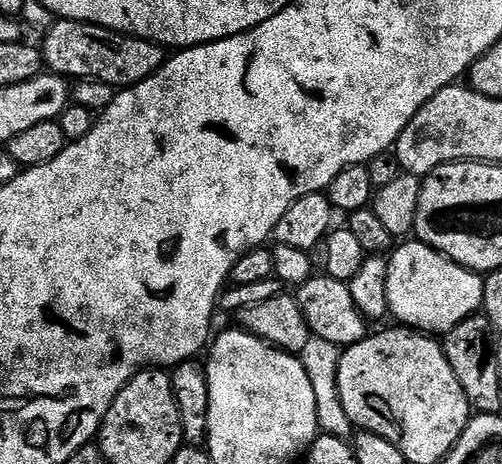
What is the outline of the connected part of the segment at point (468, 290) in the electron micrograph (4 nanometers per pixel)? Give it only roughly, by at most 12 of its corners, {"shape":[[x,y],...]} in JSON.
{"shape":[[422,241],[387,258],[389,314],[425,335],[475,318],[485,278]]}

